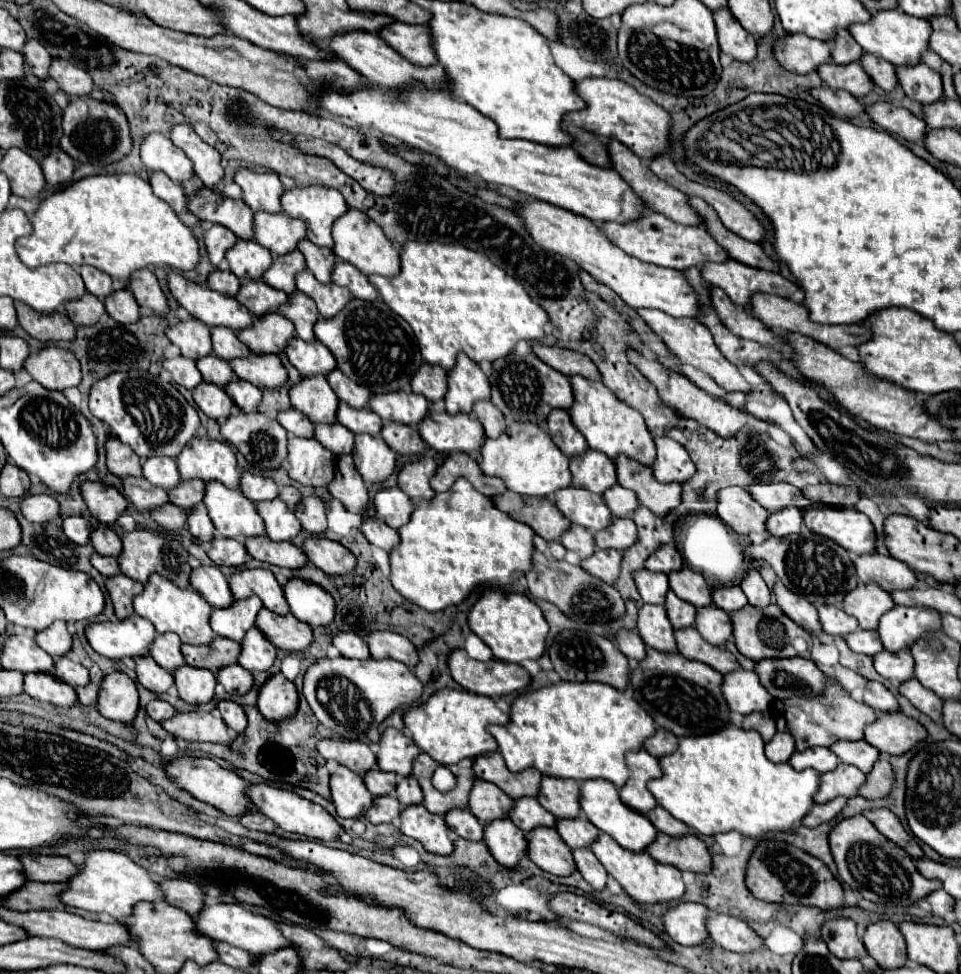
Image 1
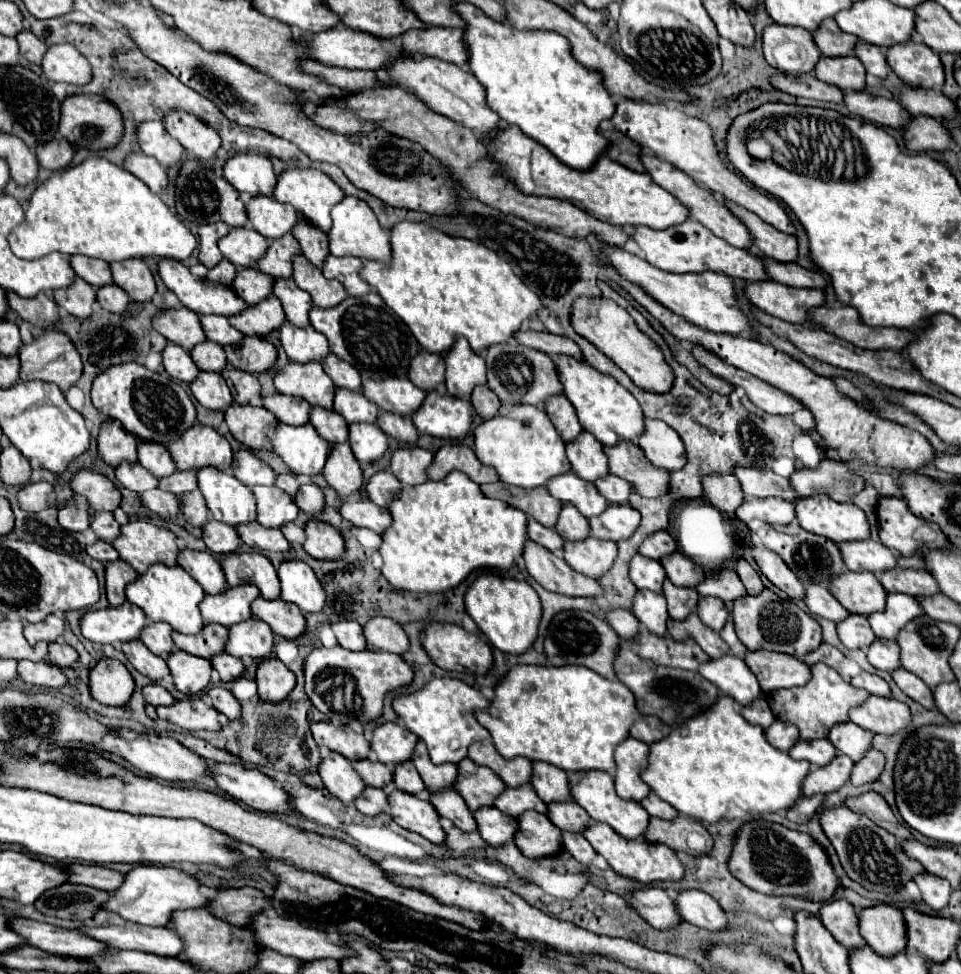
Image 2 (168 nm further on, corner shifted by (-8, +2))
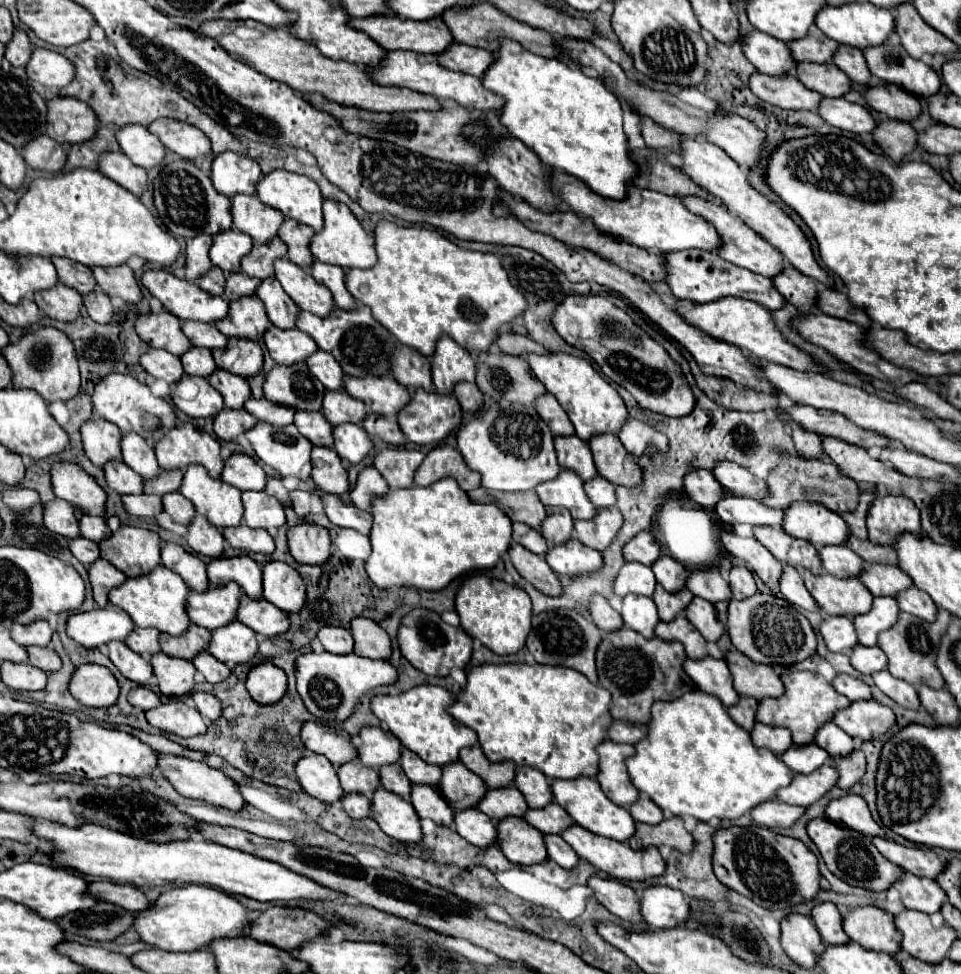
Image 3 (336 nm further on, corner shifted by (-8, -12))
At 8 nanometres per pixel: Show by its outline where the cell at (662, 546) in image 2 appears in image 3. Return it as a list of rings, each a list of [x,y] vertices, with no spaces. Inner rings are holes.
[[[642,530],[630,542],[626,542],[626,546],[622,548],[622,554],[624,554],[624,560],[628,562],[632,560],[632,562],[642,562],[650,566],[660,556],[660,544],[656,542],[652,532]]]

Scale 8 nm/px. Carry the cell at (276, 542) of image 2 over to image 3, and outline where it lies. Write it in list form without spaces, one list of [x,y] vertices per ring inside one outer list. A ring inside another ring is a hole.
[[[240,524],[240,526],[224,528],[222,534],[238,550],[244,550],[244,552],[262,552],[262,554],[274,552],[274,540],[262,528],[248,528],[248,526]]]

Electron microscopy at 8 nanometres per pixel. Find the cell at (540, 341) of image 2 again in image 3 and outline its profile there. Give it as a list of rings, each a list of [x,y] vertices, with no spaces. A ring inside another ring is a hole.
[[[502,332],[494,342],[502,352],[512,354],[512,356],[520,356],[524,352],[536,352],[536,354],[546,354],[548,352],[538,342],[532,342],[532,338],[526,338],[526,336],[514,334],[514,332]]]

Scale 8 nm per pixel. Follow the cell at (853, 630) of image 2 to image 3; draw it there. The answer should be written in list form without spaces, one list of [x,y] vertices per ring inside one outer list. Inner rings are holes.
[[[826,616],[820,624],[820,634],[824,644],[834,652],[850,652],[858,638],[854,638],[854,626],[848,616]]]

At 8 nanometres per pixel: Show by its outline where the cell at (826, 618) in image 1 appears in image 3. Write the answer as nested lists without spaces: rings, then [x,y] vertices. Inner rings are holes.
[[[782,564],[782,576],[778,580],[778,588],[788,602],[792,602],[808,612],[820,612],[818,604],[814,602],[814,598],[810,596],[810,592],[804,586],[800,572],[794,566]]]

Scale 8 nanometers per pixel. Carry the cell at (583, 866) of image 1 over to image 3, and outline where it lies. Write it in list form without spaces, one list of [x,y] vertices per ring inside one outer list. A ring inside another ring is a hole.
[[[544,834],[544,844],[548,858],[560,864],[562,868],[572,868],[578,864],[578,856],[570,848],[570,844],[566,844],[558,834]]]

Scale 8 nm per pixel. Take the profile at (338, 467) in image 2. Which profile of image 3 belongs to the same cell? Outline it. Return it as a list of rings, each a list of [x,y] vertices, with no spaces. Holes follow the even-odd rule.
[[[312,448],[312,480],[322,492],[338,496],[348,492],[348,472],[332,448]]]

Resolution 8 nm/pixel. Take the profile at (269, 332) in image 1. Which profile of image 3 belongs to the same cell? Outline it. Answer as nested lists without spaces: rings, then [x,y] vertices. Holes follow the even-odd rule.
[[[256,296],[232,300],[228,304],[226,318],[216,322],[216,328],[224,336],[250,338],[250,340],[260,340],[268,326],[270,326],[270,320],[266,318],[266,310]]]

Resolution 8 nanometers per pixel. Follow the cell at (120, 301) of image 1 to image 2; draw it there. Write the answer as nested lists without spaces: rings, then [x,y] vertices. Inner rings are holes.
[[[110,284],[110,286],[106,286],[106,288],[100,288],[100,290],[96,292],[96,296],[98,296],[100,306],[102,306],[104,310],[108,310],[108,312],[124,314],[124,312],[128,310],[130,298],[128,298],[128,294],[126,294],[120,286],[116,286],[116,284]]]

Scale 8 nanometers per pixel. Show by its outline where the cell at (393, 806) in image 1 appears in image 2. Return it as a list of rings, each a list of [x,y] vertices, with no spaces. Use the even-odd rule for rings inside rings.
[[[366,788],[366,792],[362,794],[362,798],[358,802],[354,802],[356,808],[366,814],[366,816],[378,816],[386,810],[388,806],[388,794],[384,790],[378,788]]]

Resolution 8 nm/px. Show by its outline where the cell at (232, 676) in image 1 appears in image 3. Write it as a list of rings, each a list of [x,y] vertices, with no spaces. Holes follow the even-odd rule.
[[[200,652],[194,660],[192,660],[192,664],[196,666],[196,670],[200,670],[202,674],[204,674],[204,678],[206,678],[206,682],[222,682],[222,680],[226,680],[228,676],[230,676],[230,668],[226,666],[226,664],[222,664],[222,662],[218,662],[212,654],[208,654],[208,652]]]

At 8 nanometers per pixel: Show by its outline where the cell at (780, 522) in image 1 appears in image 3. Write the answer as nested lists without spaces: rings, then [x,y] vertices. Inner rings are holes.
[[[726,494],[722,500],[718,500],[714,512],[726,524],[746,522],[752,526],[782,526],[784,520],[784,510],[768,508],[754,498],[738,498],[732,494]]]

